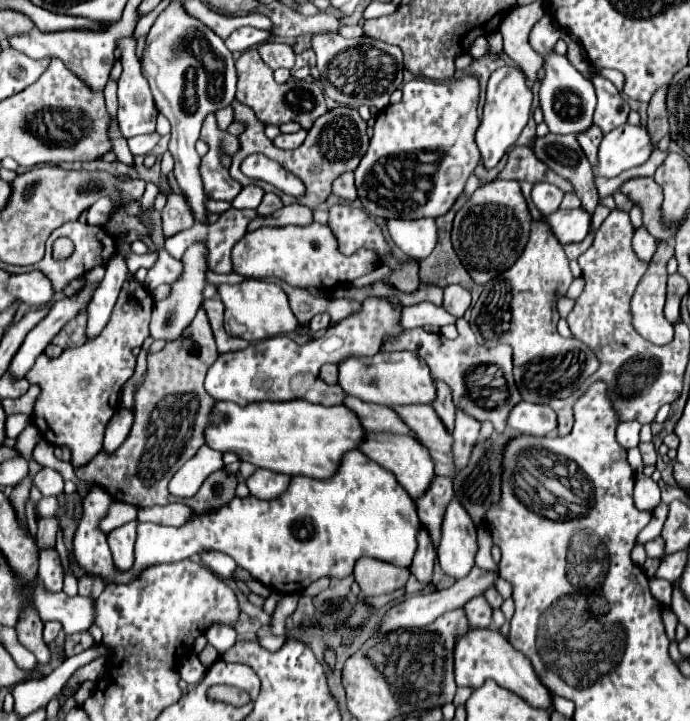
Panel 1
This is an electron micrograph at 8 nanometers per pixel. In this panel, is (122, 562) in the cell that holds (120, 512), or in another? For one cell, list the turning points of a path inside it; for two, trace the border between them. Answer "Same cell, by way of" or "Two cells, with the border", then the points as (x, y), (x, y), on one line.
Two cells, with the border (107, 534), (113, 531), (113, 529), (121, 528), (121, 525), (125, 525), (125, 523), (128, 523), (129, 521), (132, 521), (133, 519), (137, 518)

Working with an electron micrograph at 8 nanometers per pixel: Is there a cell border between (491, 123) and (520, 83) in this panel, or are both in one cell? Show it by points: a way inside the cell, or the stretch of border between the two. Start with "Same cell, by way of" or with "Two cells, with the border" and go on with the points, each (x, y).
Same cell, by way of (505, 104)

